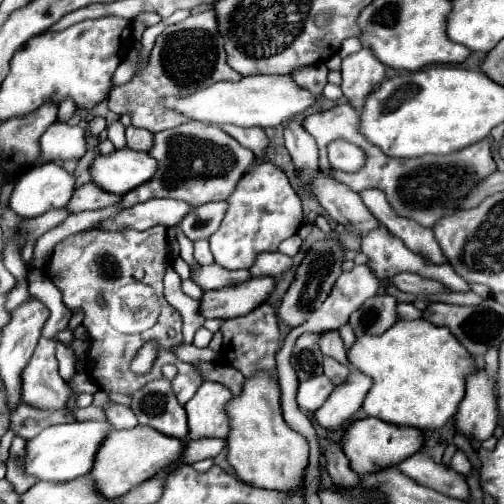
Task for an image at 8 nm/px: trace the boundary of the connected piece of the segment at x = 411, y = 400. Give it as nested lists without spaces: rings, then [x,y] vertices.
[[[399,320],[379,336],[361,336],[347,350],[347,356],[353,368],[373,378],[373,386],[363,402],[365,414],[421,432],[439,430],[453,418],[465,396],[467,376],[477,372],[473,356],[455,336],[427,320]]]

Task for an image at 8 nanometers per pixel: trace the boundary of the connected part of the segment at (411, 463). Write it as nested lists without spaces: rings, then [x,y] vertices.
[[[413,454],[397,468],[401,468],[401,472],[405,472],[409,478],[417,480],[417,484],[429,486],[449,498],[459,498],[459,500],[471,498],[471,490],[467,486],[465,476],[445,468],[443,464],[433,462],[425,454]]]

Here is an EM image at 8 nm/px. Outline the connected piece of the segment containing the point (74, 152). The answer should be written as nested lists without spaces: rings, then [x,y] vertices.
[[[53,122],[39,138],[41,162],[83,158],[87,152],[85,134],[87,132],[81,126],[67,126],[67,124]]]

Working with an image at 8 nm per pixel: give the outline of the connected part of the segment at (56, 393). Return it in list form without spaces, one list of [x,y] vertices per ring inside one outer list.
[[[41,338],[35,354],[21,374],[21,401],[33,408],[41,410],[61,410],[67,406],[73,390],[59,376],[57,358],[55,358],[55,342]]]

